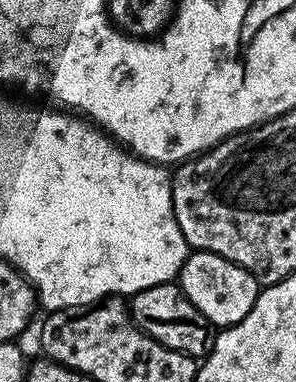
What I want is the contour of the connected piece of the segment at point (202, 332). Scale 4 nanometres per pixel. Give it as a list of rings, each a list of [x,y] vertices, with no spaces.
[[[169,283],[150,287],[141,293],[134,293],[130,298],[130,316],[133,325],[147,337],[165,345],[167,349],[173,349],[175,353],[185,353],[193,359],[203,359],[212,350],[214,340],[213,326],[186,299],[186,295],[180,290],[179,284]]]

